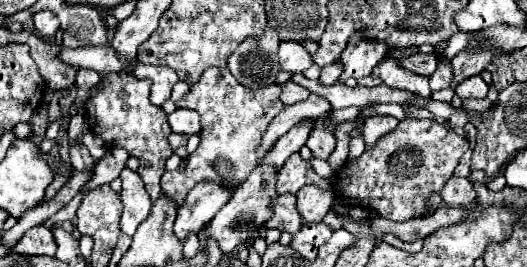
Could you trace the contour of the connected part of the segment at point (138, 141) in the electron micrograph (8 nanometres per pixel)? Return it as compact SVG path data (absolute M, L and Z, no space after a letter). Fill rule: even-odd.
M110 73L100 81L100 91L86 99L84 111L88 119L88 127L94 129L98 137L104 139L108 147L122 147L140 161L138 175L142 177L150 199L160 195L160 177L164 173L164 163L172 155L172 147L168 143L168 135L172 133L168 125L168 115L162 107L150 103L150 85L148 79L136 79L130 73Z

